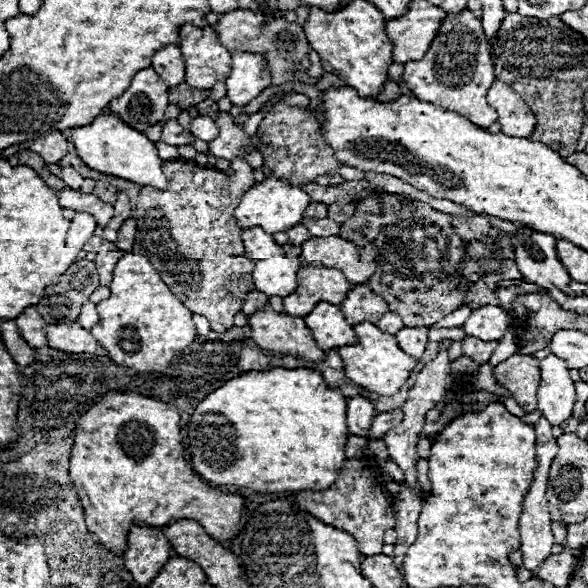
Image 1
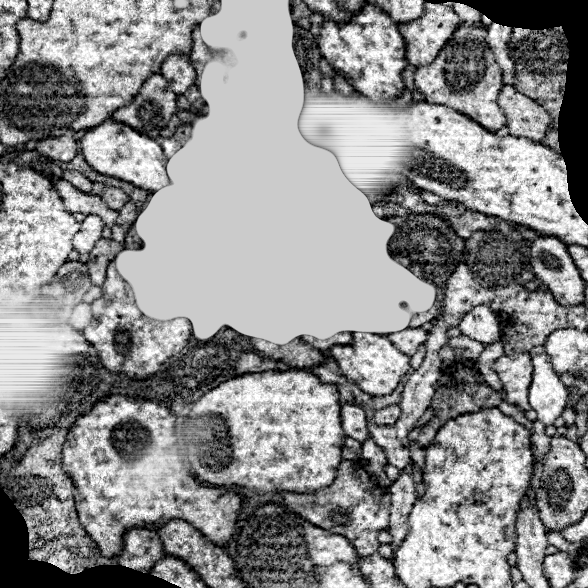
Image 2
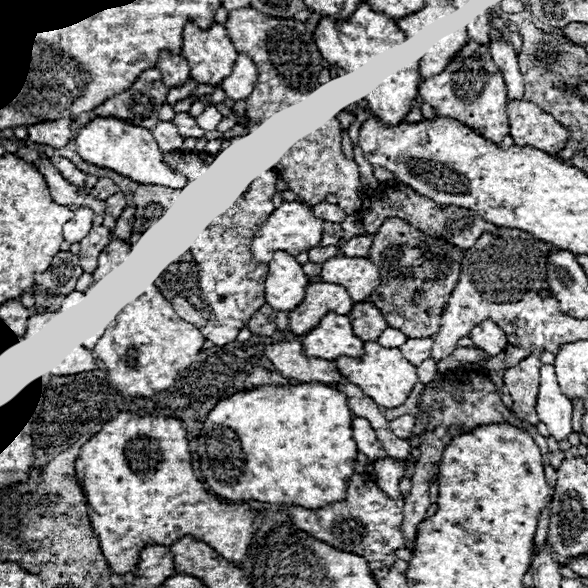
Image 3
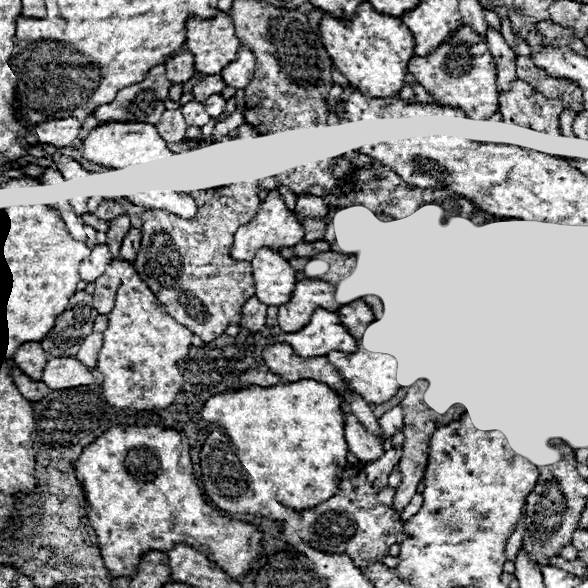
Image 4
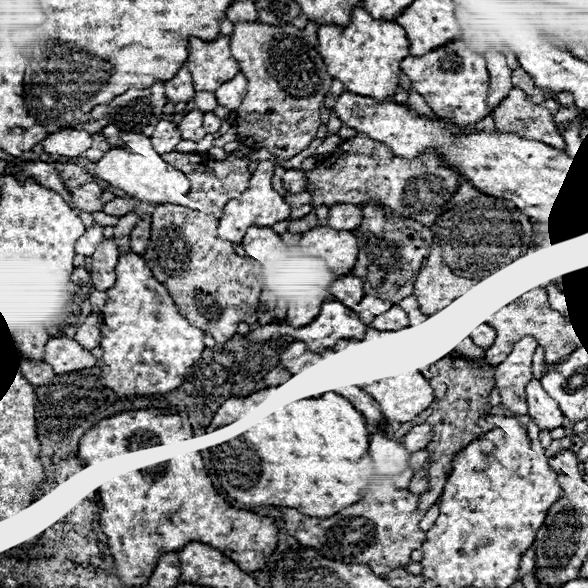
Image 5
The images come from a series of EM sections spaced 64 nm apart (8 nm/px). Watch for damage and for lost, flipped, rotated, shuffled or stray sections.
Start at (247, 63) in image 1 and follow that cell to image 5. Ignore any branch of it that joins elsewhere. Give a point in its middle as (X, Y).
(231, 94)

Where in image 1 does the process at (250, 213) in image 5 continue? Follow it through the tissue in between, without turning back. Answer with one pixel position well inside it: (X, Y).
(273, 205)

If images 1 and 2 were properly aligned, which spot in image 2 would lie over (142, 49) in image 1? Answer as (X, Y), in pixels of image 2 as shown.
(150, 50)

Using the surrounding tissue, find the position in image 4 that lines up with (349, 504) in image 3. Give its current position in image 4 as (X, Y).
(335, 501)

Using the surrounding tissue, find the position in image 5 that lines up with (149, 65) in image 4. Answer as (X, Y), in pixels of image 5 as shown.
(145, 75)

